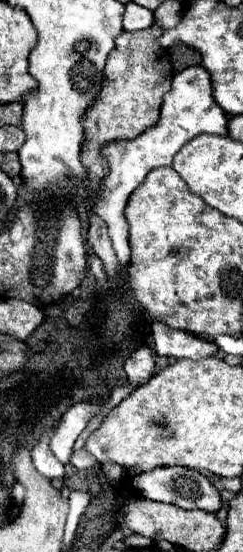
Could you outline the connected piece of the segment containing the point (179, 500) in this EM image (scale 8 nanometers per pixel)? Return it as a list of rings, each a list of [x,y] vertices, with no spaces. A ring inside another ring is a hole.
[[[157,467],[149,473],[139,473],[133,477],[133,487],[145,499],[173,503],[181,509],[205,509],[205,511],[215,513],[221,507],[221,495],[213,487],[213,483],[205,475],[201,475],[199,471],[187,469],[187,467]]]

